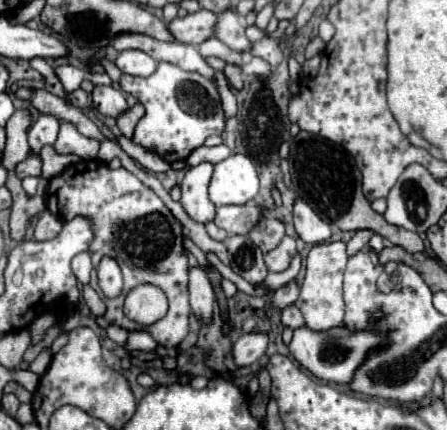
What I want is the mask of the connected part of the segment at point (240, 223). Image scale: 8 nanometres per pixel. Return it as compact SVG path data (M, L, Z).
M247 203L247 205L219 207L213 221L229 235L247 235L261 221L261 217L263 217L261 207L255 203Z

